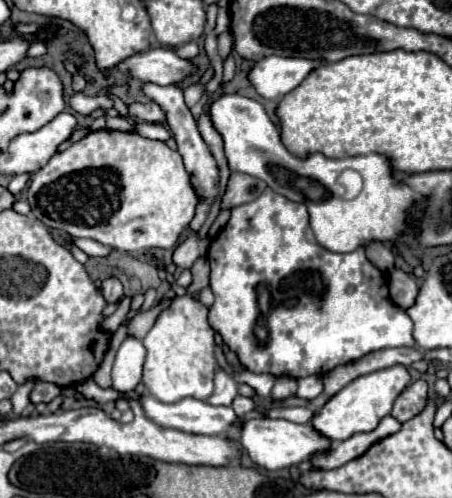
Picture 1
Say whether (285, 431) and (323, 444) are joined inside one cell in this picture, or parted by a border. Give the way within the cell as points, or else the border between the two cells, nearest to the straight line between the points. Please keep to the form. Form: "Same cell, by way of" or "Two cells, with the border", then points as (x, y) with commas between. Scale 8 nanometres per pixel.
Same cell, by way of (300, 444)

